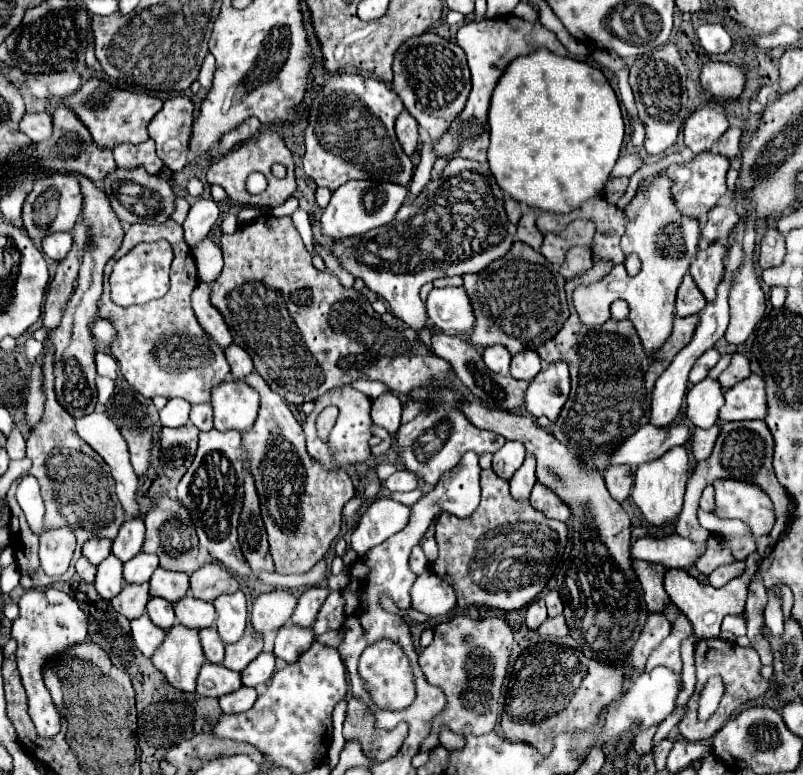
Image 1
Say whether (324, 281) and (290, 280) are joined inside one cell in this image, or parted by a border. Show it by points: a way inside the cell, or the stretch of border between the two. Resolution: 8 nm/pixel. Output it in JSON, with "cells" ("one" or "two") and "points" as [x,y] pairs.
{"cells":"one","points":[[307,277],[290,277]]}

